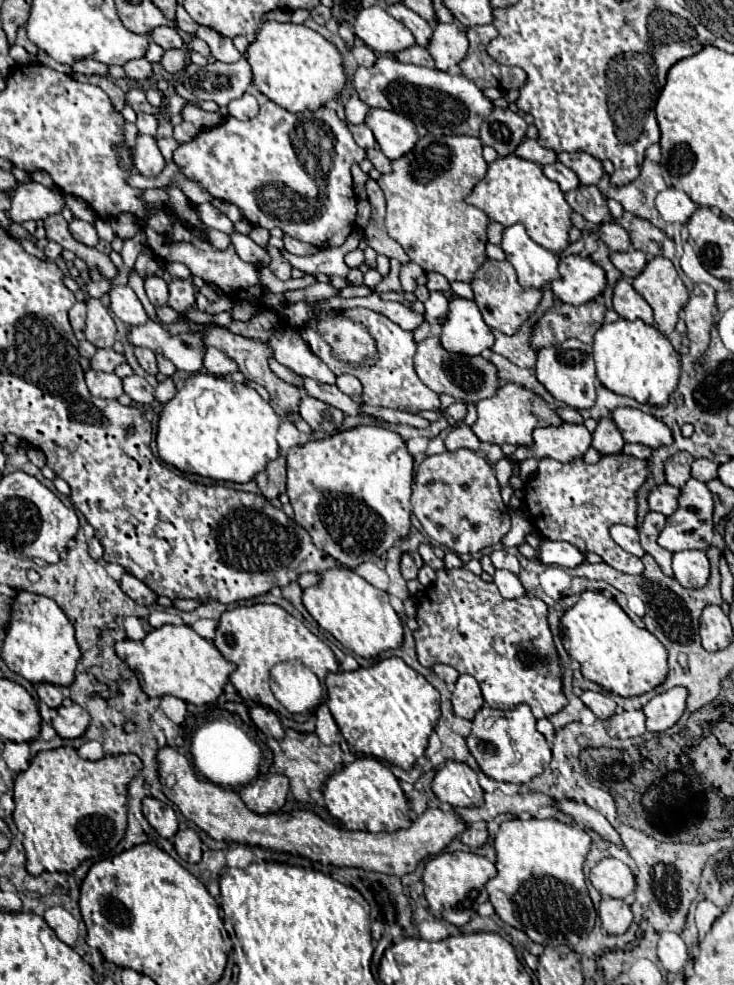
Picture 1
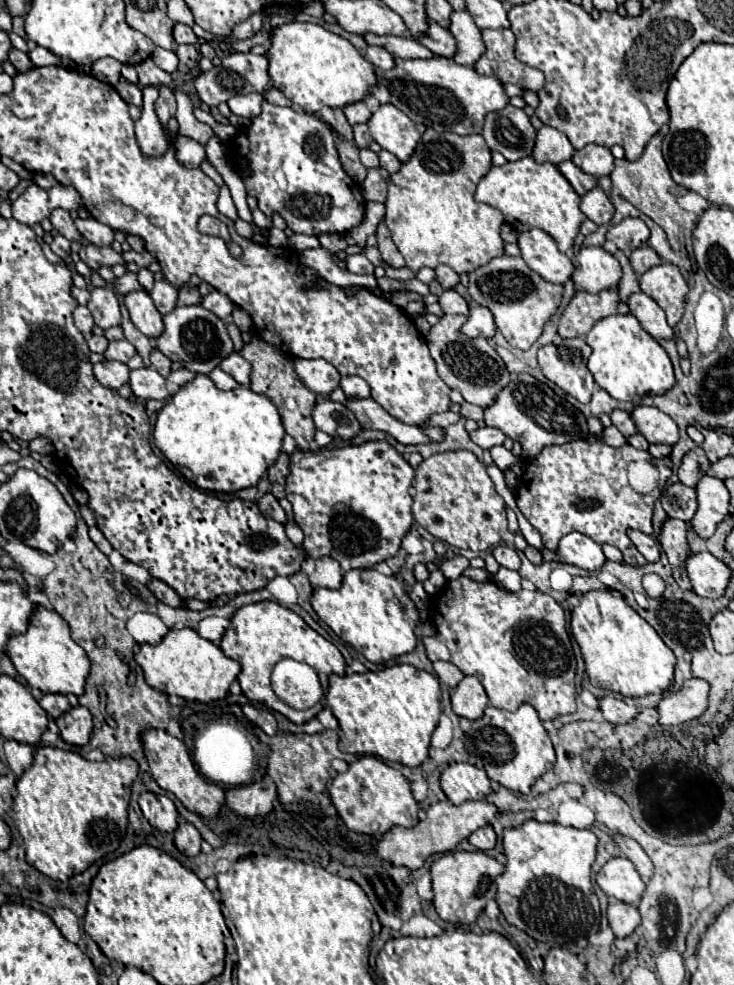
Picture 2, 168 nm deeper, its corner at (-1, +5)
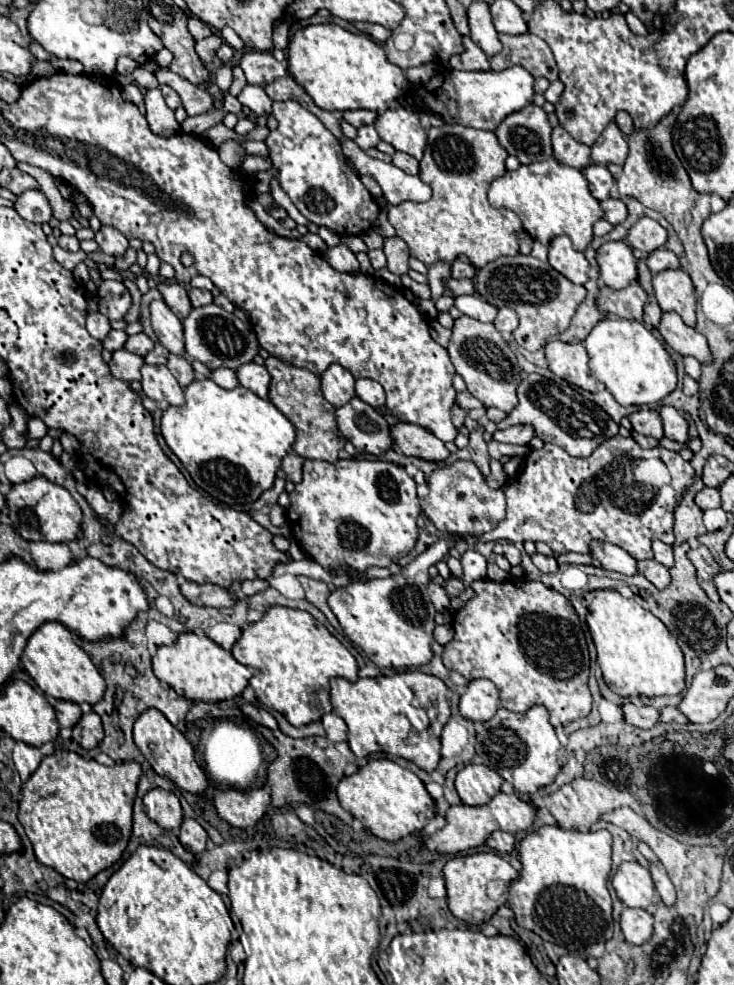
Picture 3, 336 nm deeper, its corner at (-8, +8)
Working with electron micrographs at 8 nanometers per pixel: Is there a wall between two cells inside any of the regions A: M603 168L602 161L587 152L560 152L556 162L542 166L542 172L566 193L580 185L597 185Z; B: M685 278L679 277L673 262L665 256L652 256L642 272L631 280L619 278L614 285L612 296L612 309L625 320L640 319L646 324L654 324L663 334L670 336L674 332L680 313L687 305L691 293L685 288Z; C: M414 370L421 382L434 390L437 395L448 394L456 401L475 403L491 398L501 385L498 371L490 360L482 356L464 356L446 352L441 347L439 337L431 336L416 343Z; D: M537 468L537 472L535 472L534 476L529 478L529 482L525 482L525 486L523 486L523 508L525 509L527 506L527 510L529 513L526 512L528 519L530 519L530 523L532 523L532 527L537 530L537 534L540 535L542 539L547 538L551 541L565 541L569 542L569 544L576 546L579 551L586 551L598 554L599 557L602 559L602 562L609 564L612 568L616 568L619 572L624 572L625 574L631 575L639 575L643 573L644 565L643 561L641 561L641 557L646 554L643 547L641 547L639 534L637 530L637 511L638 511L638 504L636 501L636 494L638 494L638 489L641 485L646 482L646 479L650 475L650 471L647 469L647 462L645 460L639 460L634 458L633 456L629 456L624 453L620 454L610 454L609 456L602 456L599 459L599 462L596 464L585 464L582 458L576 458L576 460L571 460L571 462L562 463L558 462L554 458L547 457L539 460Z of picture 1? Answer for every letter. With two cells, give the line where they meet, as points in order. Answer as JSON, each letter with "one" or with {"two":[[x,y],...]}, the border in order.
{"A":{"two":[[557,161],[566,165],[576,175],[580,184]]},"B":{"two":[[631,280],[632,287],[650,307],[654,323]]},"C":"one","D":{"two":[[636,526],[616,523],[608,531],[609,535],[617,543],[639,559]]}}

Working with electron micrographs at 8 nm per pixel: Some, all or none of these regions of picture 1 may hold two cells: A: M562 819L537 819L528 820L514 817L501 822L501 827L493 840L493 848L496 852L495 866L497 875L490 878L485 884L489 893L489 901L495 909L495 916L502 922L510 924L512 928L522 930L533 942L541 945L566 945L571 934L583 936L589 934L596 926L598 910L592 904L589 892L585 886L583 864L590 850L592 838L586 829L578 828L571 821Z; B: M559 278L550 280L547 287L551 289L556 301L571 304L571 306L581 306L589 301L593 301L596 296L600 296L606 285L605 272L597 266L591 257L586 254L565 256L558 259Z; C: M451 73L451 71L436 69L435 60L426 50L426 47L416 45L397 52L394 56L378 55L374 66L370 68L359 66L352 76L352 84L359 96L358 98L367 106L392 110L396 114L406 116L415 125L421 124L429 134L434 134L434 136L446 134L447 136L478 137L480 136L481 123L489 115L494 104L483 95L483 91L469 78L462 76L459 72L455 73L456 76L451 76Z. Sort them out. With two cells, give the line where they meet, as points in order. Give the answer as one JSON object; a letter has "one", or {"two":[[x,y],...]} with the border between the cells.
{"A":"one","B":"one","C":{"two":[[393,56],[402,62],[435,69]]}}

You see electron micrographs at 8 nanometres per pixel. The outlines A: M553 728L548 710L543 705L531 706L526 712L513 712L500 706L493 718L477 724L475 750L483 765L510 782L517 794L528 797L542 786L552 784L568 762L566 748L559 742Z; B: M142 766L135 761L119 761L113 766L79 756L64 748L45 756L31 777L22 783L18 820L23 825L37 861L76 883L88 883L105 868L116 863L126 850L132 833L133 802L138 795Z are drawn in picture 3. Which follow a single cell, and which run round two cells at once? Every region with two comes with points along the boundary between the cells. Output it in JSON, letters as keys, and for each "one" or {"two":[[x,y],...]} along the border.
{"A":"one","B":"one"}

